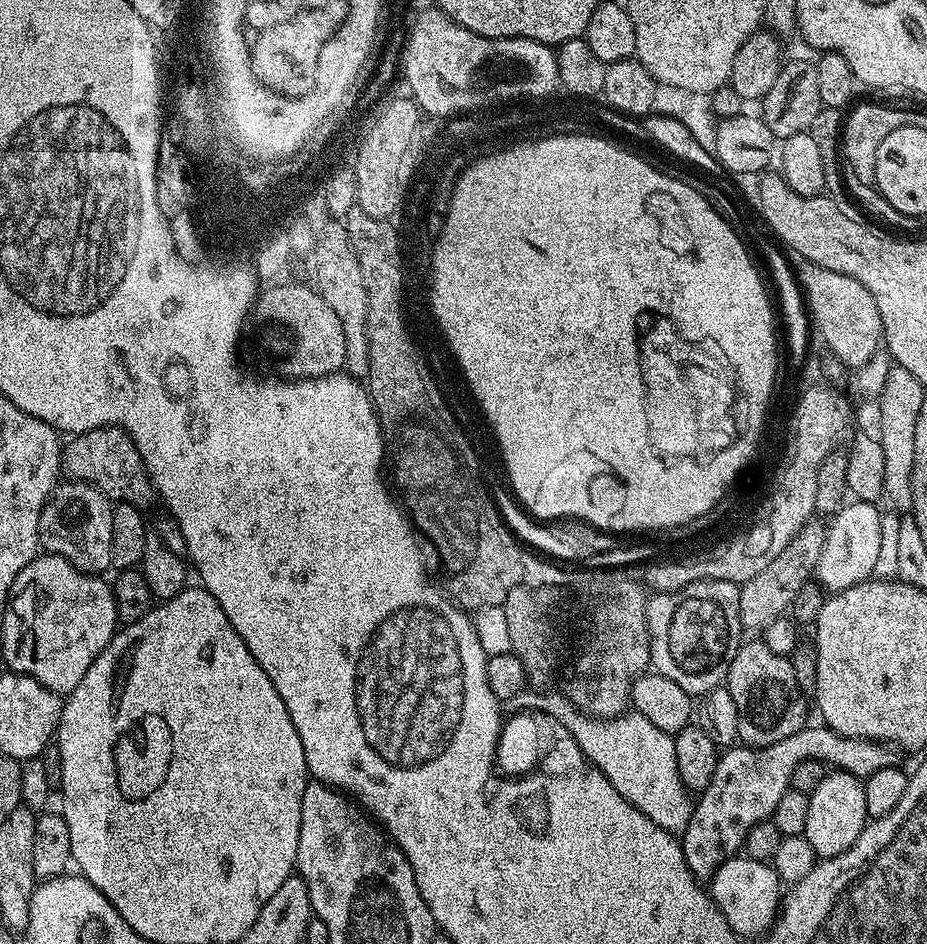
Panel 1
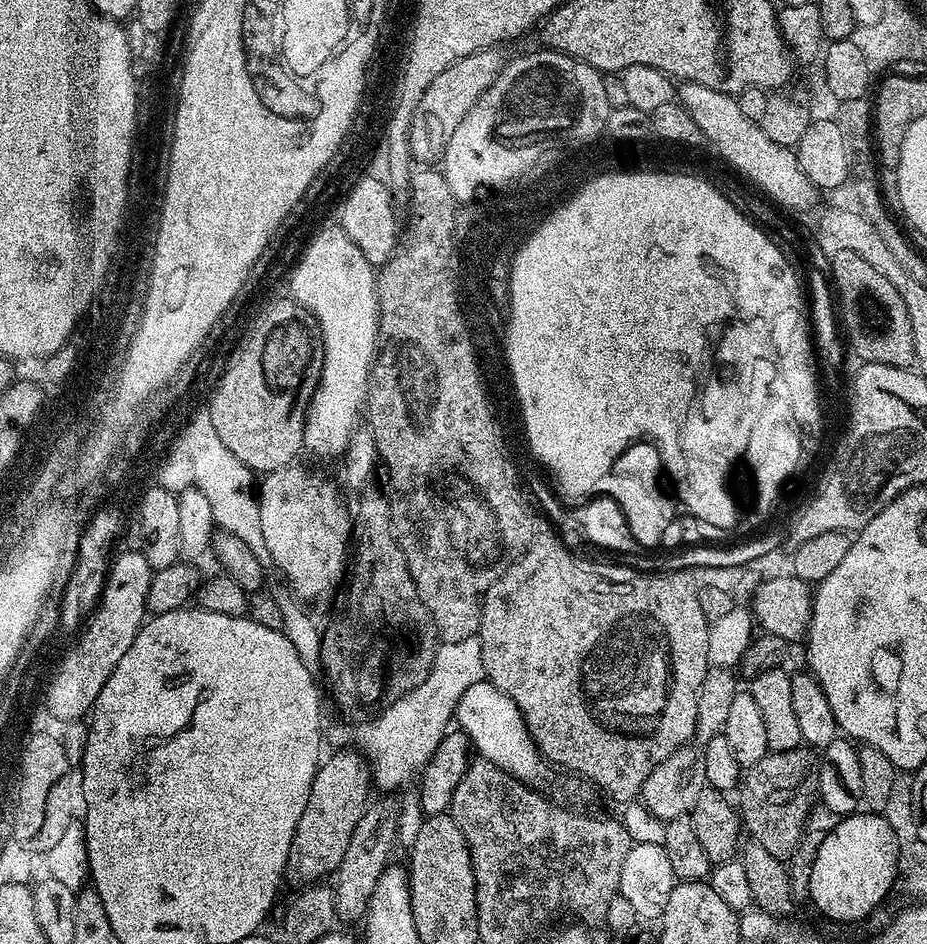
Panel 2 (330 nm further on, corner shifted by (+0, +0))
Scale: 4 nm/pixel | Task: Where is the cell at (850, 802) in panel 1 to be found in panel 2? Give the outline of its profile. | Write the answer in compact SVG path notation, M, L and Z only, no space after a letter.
M857 810L850 816L837 819L822 837L808 872L808 896L824 920L834 920L841 926L856 924L866 919L887 898L888 892L890 896L897 880L898 862L898 838L890 822L881 813Z

